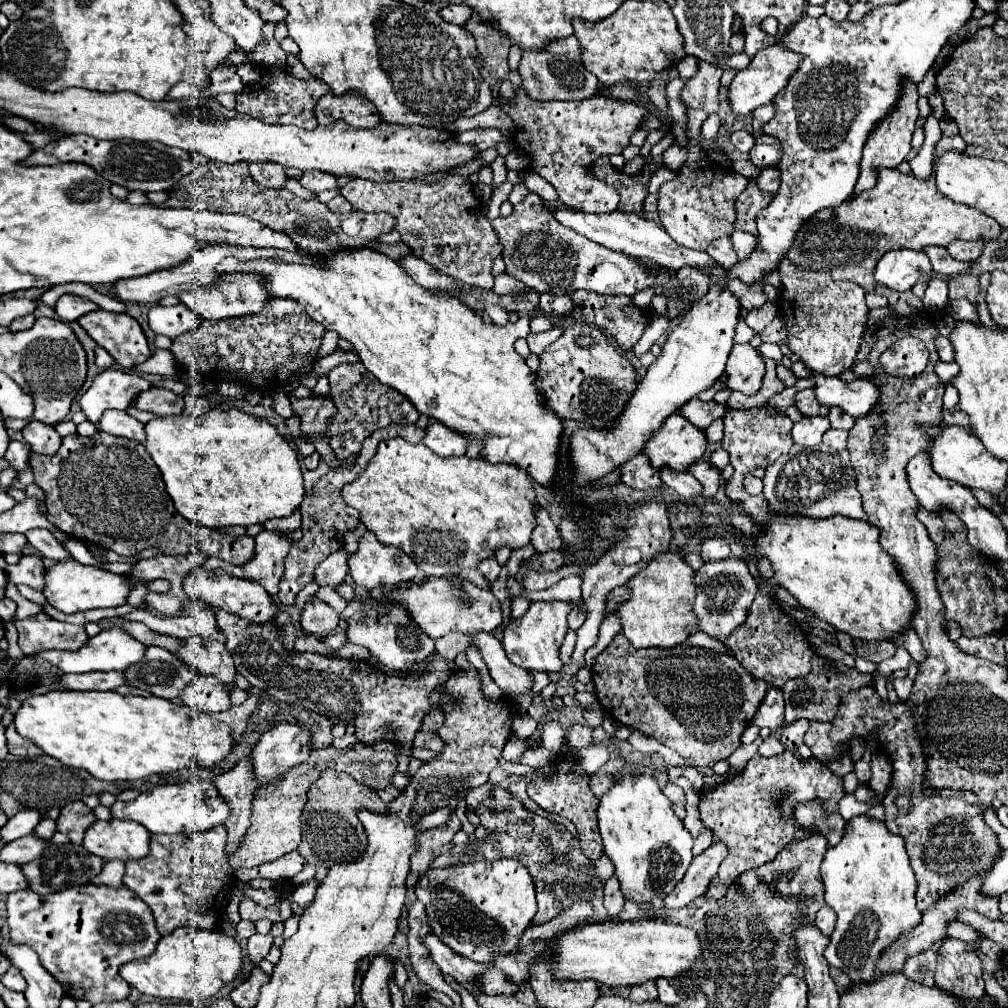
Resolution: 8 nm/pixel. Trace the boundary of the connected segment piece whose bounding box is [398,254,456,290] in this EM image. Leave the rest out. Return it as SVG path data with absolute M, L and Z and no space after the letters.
M408 254L404 258L398 260L398 264L408 272L408 276L412 276L414 282L418 282L424 288L438 288L438 290L454 290L456 282L450 276L444 276L440 272L436 272L430 264L426 264L422 258Z

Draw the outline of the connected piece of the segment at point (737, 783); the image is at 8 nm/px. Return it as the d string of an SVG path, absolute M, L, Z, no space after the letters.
M788 750L772 758L756 754L740 774L714 788L704 788L698 804L700 820L712 832L714 840L720 840L728 846L728 856L720 864L718 874L712 878L706 898L724 898L742 872L766 864L768 854L778 854L790 842L818 832L816 826L806 828L798 824L794 818L796 806L818 802L824 814L830 816L832 812L838 812L838 802L842 796L844 786L840 776L834 776L816 758L802 760L798 754Z

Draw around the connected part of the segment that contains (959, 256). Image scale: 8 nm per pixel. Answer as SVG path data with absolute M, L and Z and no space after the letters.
M954 240L952 244L946 246L948 254L954 260L960 260L960 262L972 262L972 260L976 260L982 254L982 248L984 248L984 244L964 242L964 240Z

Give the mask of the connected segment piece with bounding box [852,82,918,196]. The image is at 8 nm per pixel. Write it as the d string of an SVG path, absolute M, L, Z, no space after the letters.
M906 82L904 84L904 90L902 90L902 98L898 100L894 112L890 116L886 116L878 126L876 130L868 136L866 140L866 146L864 146L864 154L862 154L862 172L860 172L860 178L856 182L856 188L854 188L854 194L860 194L864 190L870 190L872 186L876 186L876 180L878 180L878 168L880 166L898 166L906 154L910 152L910 140L912 140L912 132L916 130L916 118L918 118L918 92L916 92L916 86L912 82Z

